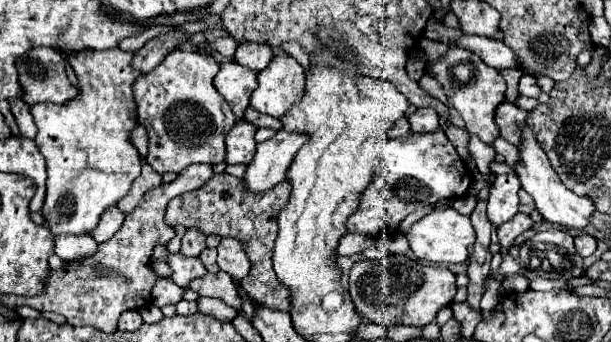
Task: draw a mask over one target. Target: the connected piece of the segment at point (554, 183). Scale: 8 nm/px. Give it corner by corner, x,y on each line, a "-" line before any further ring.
528,125
520,127
522,131
522,143
518,145
520,151
520,159
514,165
516,177
522,183
522,189
534,199
536,209
540,211
540,215
554,223
554,225
562,225
562,227
572,227
572,229
584,229
588,225
588,217
594,211
594,203
588,197
578,197
572,191
566,191
566,187
562,185
562,181
558,179
558,175
554,173
546,153
542,151
542,147
538,145
538,141
534,139
534,133
530,131

